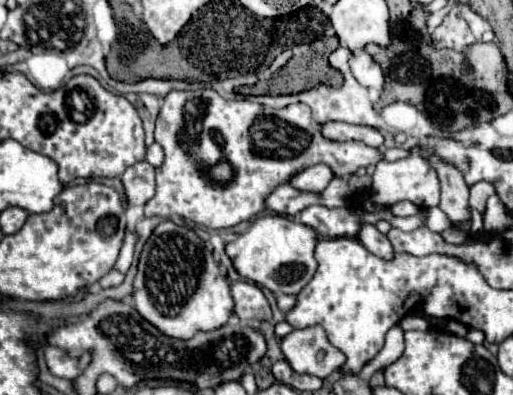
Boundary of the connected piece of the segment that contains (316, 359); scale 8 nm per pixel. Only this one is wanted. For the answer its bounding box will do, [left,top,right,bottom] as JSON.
[282,327,346,379]

